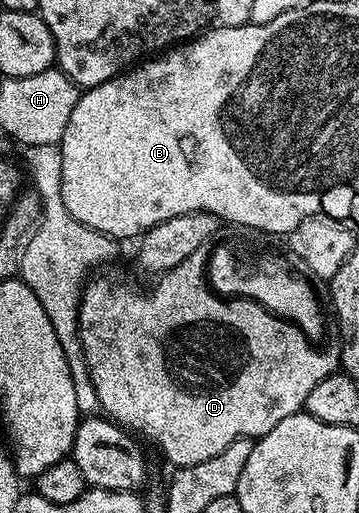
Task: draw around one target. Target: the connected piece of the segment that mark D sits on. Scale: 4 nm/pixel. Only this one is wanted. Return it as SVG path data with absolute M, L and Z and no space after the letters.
M214 234L210 242L202 242L202 246L198 246L198 250L194 250L194 254L186 258L186 262L174 266L174 270L164 273L155 281L156 289L149 296L135 296L124 284L111 284L108 280L96 280L97 278L89 279L84 286L84 293L80 295L80 341L86 366L90 370L90 382L94 382L94 390L98 390L101 409L125 429L133 433L141 432L146 439L153 440L157 450L176 468L198 466L198 462L206 462L206 458L214 458L222 454L222 450L226 450L226 446L230 446L230 442L235 440L265 436L267 432L274 430L274 426L278 426L278 422L282 422L282 418L290 418L295 412L301 411L306 397L310 395L310 390L314 390L314 386L318 386L322 378L326 378L341 367L340 352L316 348L306 328L296 318L292 318L292 314L268 310L262 304L258 304L256 299L246 298L246 294L242 292L220 290L214 284L214 280L208 278L212 276L210 246L214 250L216 242L218 242L218 234Z

